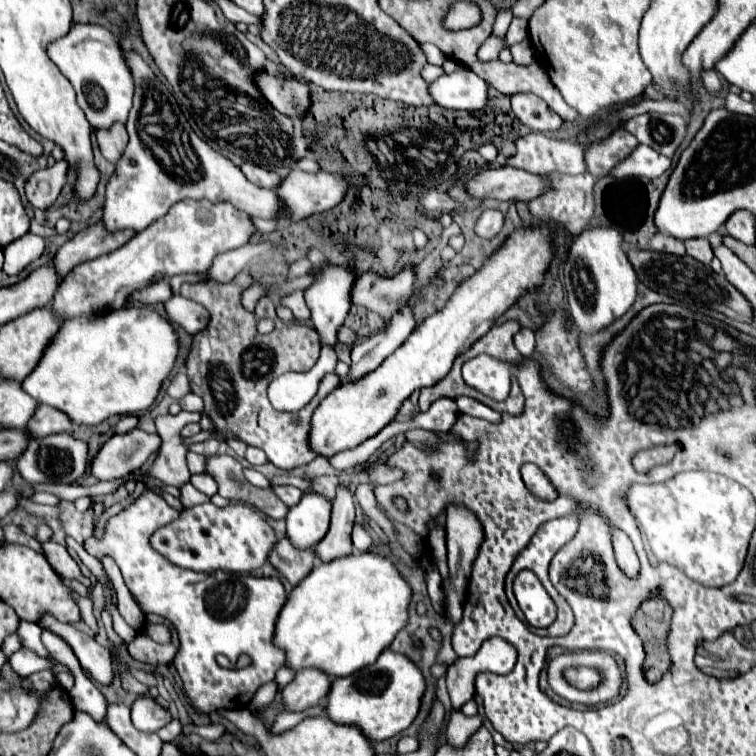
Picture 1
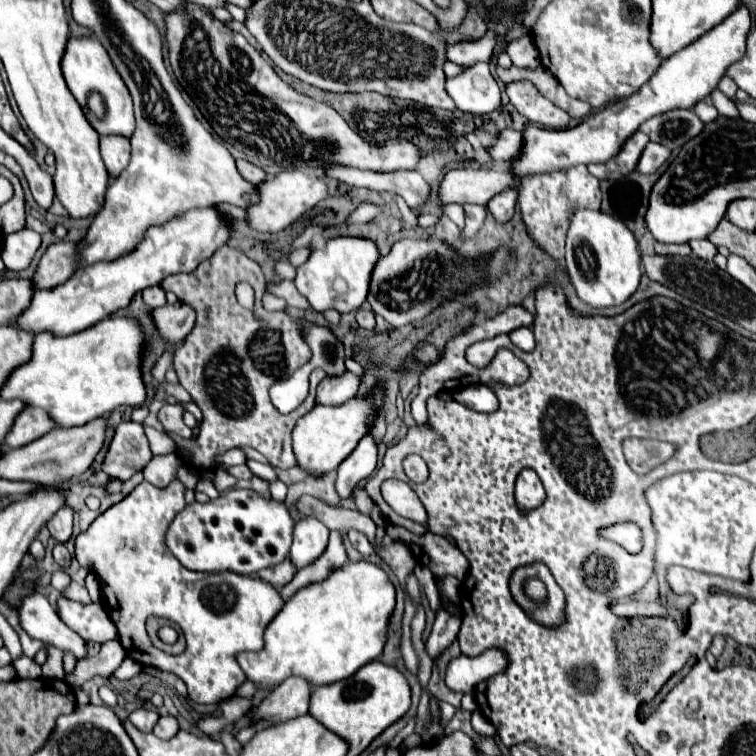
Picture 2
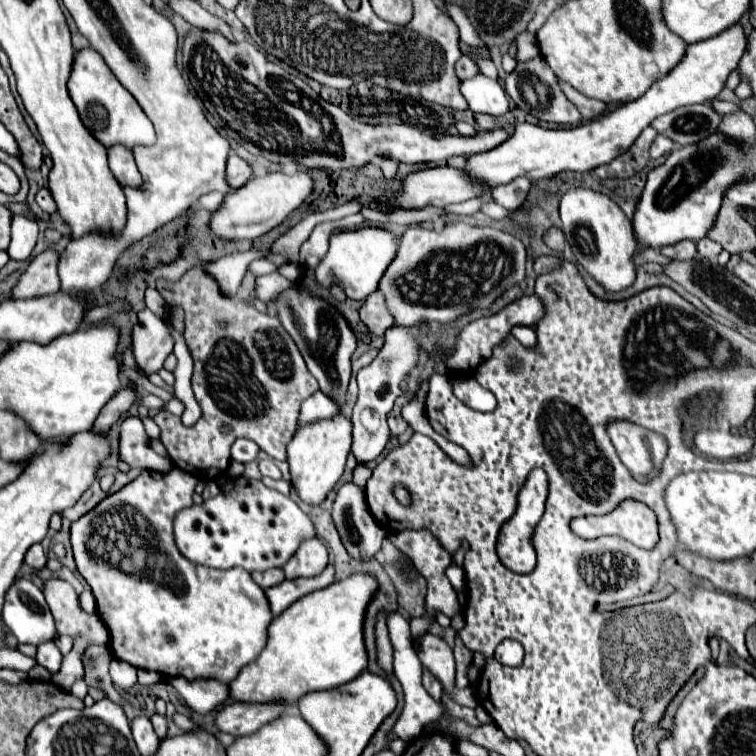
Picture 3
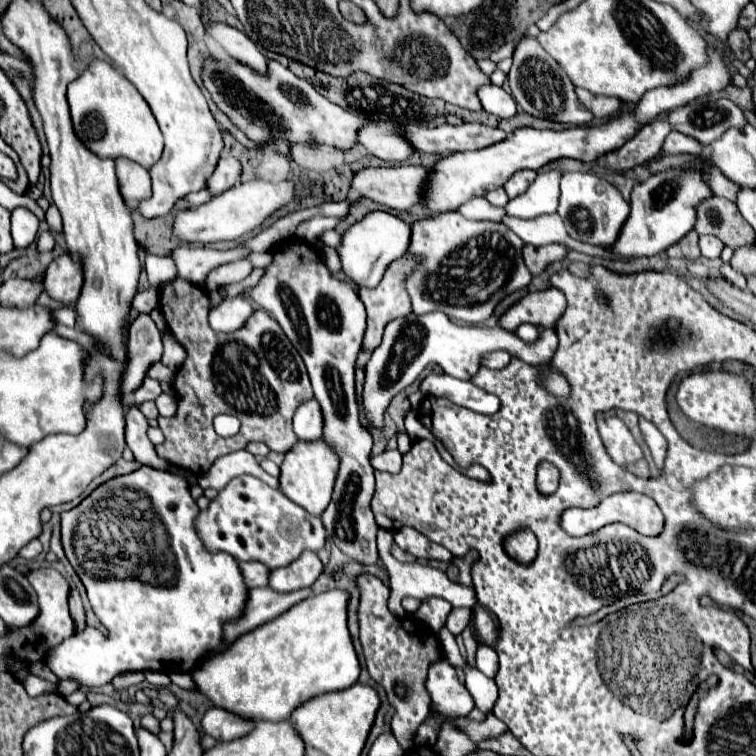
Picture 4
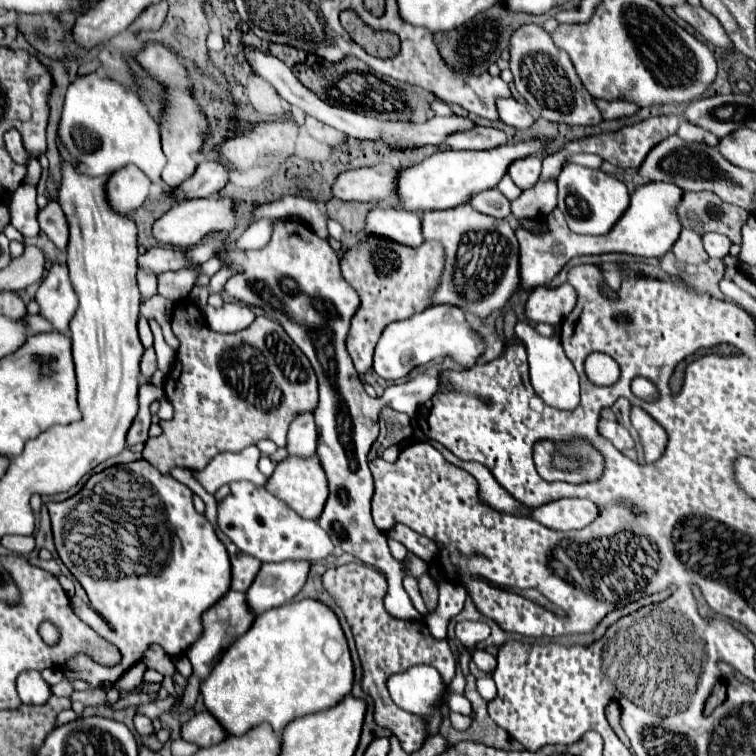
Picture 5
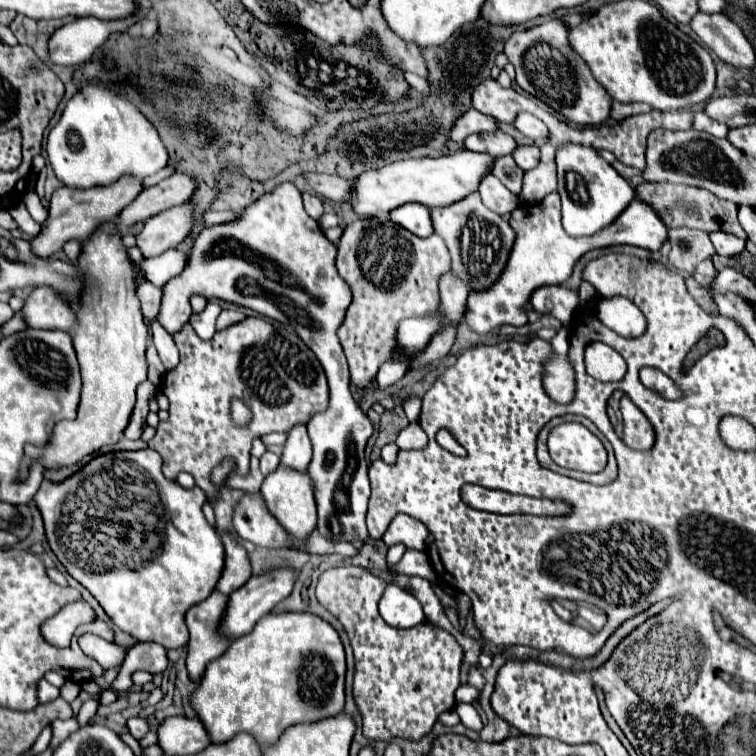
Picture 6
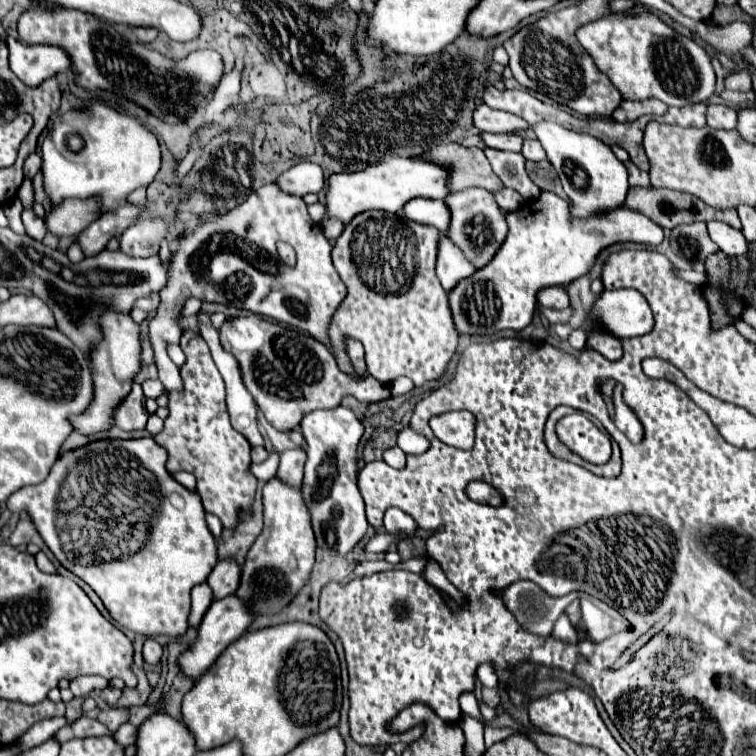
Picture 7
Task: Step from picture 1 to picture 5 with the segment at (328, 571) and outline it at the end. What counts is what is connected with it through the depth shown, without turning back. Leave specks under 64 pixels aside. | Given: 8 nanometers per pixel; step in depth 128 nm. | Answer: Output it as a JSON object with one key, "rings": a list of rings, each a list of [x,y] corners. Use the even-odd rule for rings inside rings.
{"rings":[[[318,600],[288,602],[278,608],[270,608],[260,614],[250,630],[240,636],[212,668],[210,676],[202,682],[200,692],[206,710],[222,724],[228,736],[242,736],[254,726],[268,722],[276,734],[282,732],[292,720],[326,710],[344,700],[352,690],[354,668],[350,650],[340,628],[336,614]],[[186,655],[174,656],[172,661],[177,671],[185,678],[192,674],[192,666]]]}

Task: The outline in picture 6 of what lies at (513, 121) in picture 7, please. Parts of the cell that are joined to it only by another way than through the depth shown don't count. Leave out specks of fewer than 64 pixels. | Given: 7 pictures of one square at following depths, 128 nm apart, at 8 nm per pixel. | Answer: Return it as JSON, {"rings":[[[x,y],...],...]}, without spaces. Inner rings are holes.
{"rings":[[[470,108],[454,124],[454,130],[452,130],[450,138],[454,142],[462,142],[470,134],[476,134],[476,132],[494,132],[494,130],[498,130],[498,122],[496,120],[492,120],[490,116],[484,116],[482,112],[476,112],[474,108]]]}

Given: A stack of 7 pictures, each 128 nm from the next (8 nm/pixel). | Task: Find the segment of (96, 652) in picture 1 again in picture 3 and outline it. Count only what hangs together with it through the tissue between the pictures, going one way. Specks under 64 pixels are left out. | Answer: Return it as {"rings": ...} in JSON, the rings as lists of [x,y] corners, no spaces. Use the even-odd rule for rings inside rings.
{"rings":[[[16,578],[6,592],[2,620],[20,644],[42,644],[56,636],[44,594],[26,578]]]}

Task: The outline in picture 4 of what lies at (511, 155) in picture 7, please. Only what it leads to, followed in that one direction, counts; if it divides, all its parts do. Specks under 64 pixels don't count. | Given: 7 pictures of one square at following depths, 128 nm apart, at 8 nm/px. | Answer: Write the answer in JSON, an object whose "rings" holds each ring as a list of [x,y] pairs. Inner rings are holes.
{"rings":[[[498,188],[498,190],[492,190],[486,194],[486,200],[494,206],[506,206],[508,204],[508,194],[504,194],[504,188]]]}

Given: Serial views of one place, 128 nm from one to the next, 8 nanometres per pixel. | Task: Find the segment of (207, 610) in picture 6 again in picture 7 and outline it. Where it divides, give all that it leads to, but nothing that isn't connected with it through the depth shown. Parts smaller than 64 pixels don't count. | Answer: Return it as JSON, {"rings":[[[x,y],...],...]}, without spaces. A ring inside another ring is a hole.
{"rings":[[[204,582],[204,584],[198,584],[196,588],[192,588],[192,612],[190,612],[190,626],[198,626],[204,612],[208,610],[208,606],[212,604],[212,590],[210,586]]]}

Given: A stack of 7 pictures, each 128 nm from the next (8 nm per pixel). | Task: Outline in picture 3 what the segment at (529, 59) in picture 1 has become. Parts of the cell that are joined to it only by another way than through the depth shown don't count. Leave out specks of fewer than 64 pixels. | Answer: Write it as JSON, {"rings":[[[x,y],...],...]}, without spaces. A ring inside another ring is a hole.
{"rings":[[[522,32],[522,34],[516,38],[516,42],[518,42],[518,54],[516,54],[516,60],[518,60],[518,62],[538,56],[538,44],[536,44],[536,36],[534,36],[534,34]]]}

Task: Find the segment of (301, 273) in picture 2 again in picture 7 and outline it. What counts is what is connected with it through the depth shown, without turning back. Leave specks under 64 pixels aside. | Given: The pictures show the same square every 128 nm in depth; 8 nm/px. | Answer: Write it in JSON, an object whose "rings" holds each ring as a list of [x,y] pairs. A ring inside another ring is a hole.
{"rings":[[[410,200],[404,206],[404,214],[414,222],[436,226],[440,232],[448,230],[448,206],[444,204],[444,200]]]}

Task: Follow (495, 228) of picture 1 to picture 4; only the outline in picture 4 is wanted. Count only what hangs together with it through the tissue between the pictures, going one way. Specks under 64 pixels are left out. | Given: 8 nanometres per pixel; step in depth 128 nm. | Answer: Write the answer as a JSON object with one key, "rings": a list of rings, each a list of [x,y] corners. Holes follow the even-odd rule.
{"rings":[[[522,170],[522,172],[516,172],[506,184],[504,184],[504,190],[510,198],[514,196],[520,196],[528,190],[530,182],[534,182],[534,178],[538,176],[538,172],[532,172],[532,170]]]}

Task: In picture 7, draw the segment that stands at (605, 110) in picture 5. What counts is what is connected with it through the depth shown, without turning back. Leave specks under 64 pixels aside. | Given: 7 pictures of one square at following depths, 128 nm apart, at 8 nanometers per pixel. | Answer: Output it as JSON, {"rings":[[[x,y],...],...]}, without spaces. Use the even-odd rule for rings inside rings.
{"rings":[[[624,100],[612,114],[616,122],[632,122],[644,114],[664,114],[668,112],[668,106],[660,100],[638,100],[638,102],[628,102]]]}

